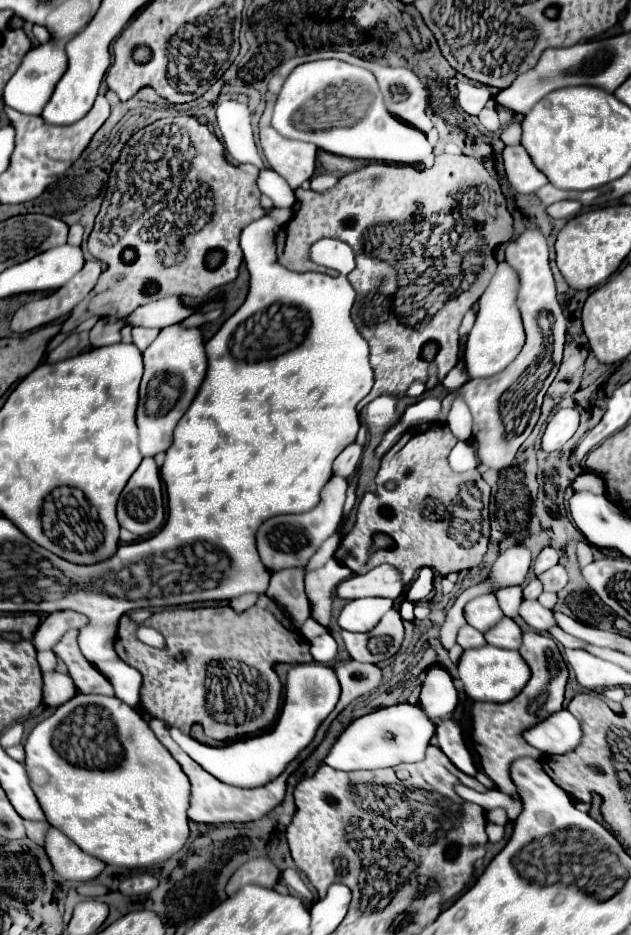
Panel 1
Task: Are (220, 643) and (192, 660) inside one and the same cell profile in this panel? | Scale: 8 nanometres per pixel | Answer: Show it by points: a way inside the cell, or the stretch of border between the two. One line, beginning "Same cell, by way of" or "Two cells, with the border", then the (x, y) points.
Same cell, by way of (209, 654)

